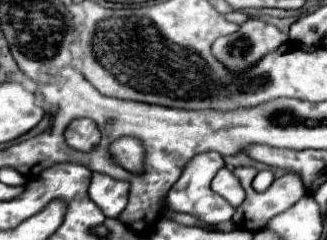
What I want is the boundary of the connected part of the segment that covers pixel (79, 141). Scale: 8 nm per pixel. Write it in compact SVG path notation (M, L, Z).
M78 118L72 120L66 128L66 144L70 144L70 148L74 150L90 152L98 146L98 140L100 140L100 132L92 120Z

